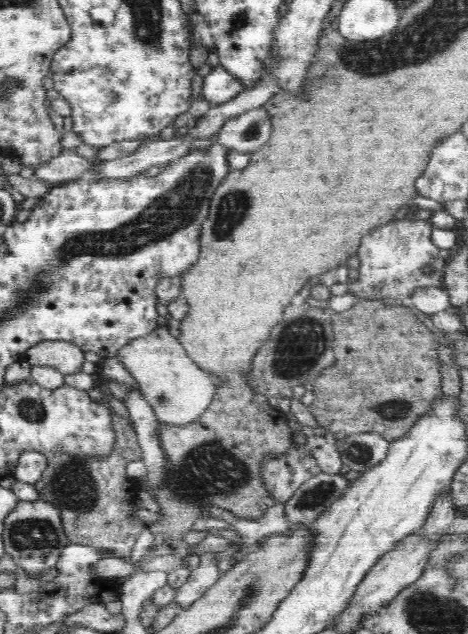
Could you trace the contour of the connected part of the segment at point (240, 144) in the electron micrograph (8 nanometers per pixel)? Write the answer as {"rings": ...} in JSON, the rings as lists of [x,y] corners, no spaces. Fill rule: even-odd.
{"rings":[[[251,108],[228,120],[216,134],[216,141],[229,151],[253,153],[271,136],[272,122],[266,109]]]}

